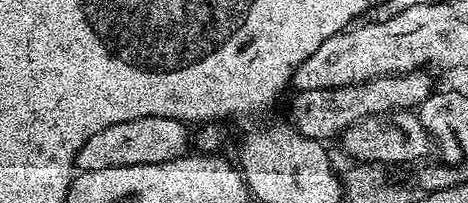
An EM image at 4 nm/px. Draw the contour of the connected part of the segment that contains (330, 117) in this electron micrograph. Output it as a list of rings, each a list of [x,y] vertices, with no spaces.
[[[427,69],[411,70],[405,74],[391,74],[385,78],[375,78],[362,84],[354,84],[346,88],[318,88],[302,90],[292,102],[291,125],[297,132],[307,138],[329,140],[340,136],[345,129],[355,125],[364,118],[372,118],[378,114],[390,113],[393,110],[415,111],[434,93],[432,78]]]

